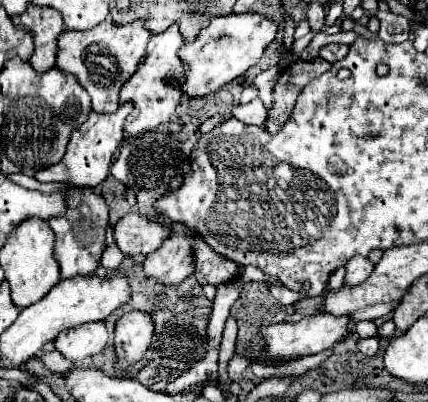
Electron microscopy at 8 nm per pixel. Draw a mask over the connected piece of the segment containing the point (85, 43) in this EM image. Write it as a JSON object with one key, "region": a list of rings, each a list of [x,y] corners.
{"region":[[[146,17],[136,19],[126,25],[116,25],[114,21],[106,19],[94,29],[88,31],[74,31],[66,29],[58,37],[58,57],[56,65],[64,69],[64,73],[72,73],[78,77],[82,87],[92,97],[92,109],[98,113],[114,113],[120,105],[120,87],[132,73],[140,57],[144,55],[150,31],[144,27]]]}

